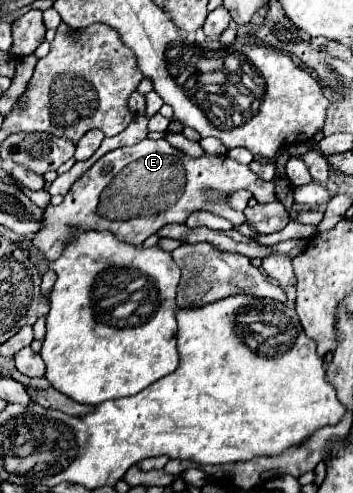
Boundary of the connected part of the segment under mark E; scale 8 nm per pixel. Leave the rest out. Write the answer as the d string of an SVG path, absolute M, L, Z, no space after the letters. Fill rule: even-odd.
M143 139L133 147L119 147L103 155L85 175L81 175L63 203L49 205L43 215L41 231L33 237L33 245L45 255L45 259L55 261L61 257L73 227L85 227L93 231L113 231L117 239L129 245L141 245L149 235L161 229L167 223L185 223L193 211L209 211L213 215L225 217L231 223L241 225L241 213L233 211L225 203L207 203L201 191L205 187L215 189L221 195L227 195L237 189L253 191L257 201L279 201L275 191L275 181L259 179L249 165L241 165L229 155L201 155L189 157L183 151L171 147L165 139L151 141ZM181 163L185 169L187 183L181 189ZM109 165L109 173L103 167Z

